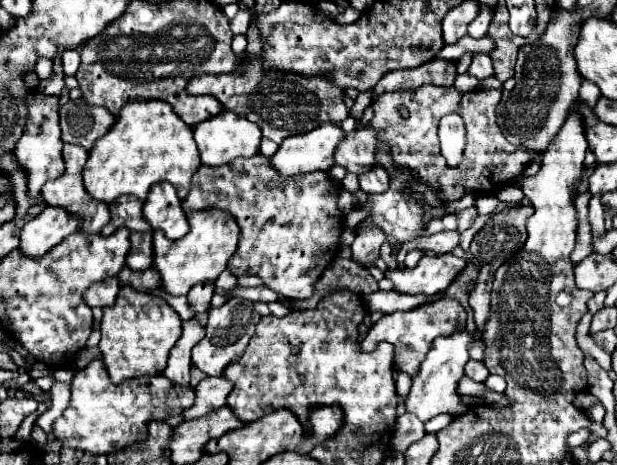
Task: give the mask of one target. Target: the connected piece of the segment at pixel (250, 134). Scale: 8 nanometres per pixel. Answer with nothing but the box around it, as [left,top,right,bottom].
[194,111,262,165]

